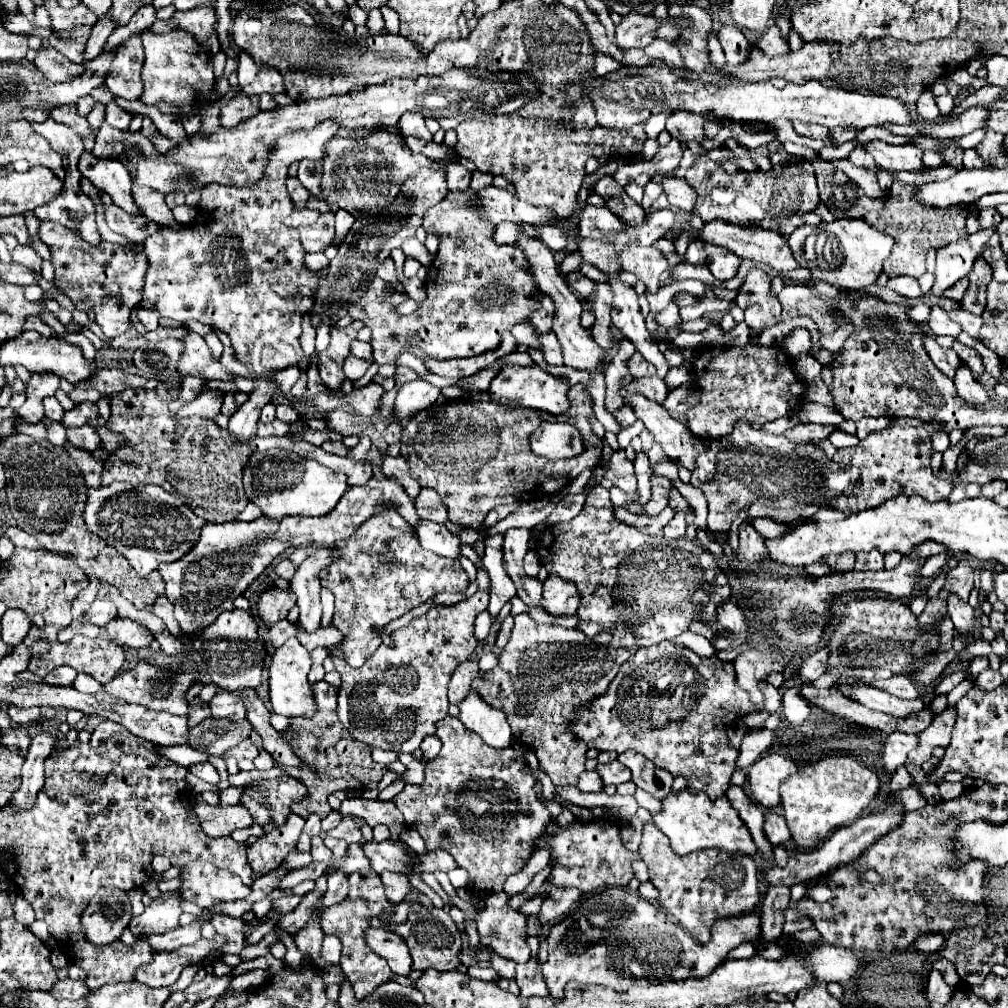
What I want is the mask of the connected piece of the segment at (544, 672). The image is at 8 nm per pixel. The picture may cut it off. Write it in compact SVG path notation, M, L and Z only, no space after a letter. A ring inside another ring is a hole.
M517 615L509 643L499 655L499 663L491 671L481 671L471 687L477 689L489 705L505 711L513 737L535 751L539 765L557 787L577 787L587 745L571 737L567 717L571 717L577 703L603 693L621 663L633 657L635 651L637 649L597 645L577 629L537 625L529 615Z

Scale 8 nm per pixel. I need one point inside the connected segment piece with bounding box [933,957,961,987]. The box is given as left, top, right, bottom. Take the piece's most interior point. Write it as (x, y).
(946, 968)

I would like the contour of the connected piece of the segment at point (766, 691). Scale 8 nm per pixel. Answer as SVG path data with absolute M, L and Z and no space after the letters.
M759 681L757 687L763 693L763 709L767 713L775 713L783 703L783 695L779 695L779 689L773 687L771 683L765 683L765 681Z

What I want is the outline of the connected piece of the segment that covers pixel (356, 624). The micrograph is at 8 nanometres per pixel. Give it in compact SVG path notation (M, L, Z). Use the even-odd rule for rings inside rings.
M393 509L359 525L353 537L343 541L339 549L343 559L327 565L319 573L319 581L335 595L333 625L345 635L341 649L351 667L361 667L361 663L381 645L375 627L385 627L389 621L409 613L435 593L463 593L469 585L469 577L459 561L427 553L419 547L411 533L411 525Z

